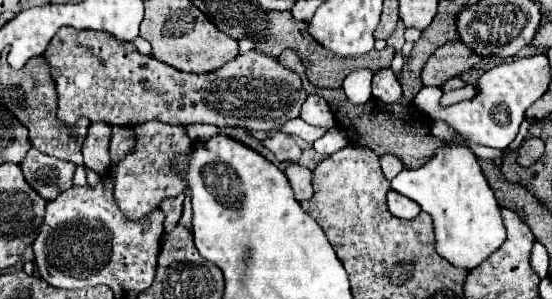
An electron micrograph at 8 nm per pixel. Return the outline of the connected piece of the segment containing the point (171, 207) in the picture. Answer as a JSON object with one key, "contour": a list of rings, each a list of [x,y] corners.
{"contour":[[[180,193],[180,197],[168,197],[168,201],[160,203],[160,209],[166,215],[166,221],[164,221],[166,233],[170,233],[176,227],[178,219],[182,215],[182,203],[184,203],[184,193]]]}

